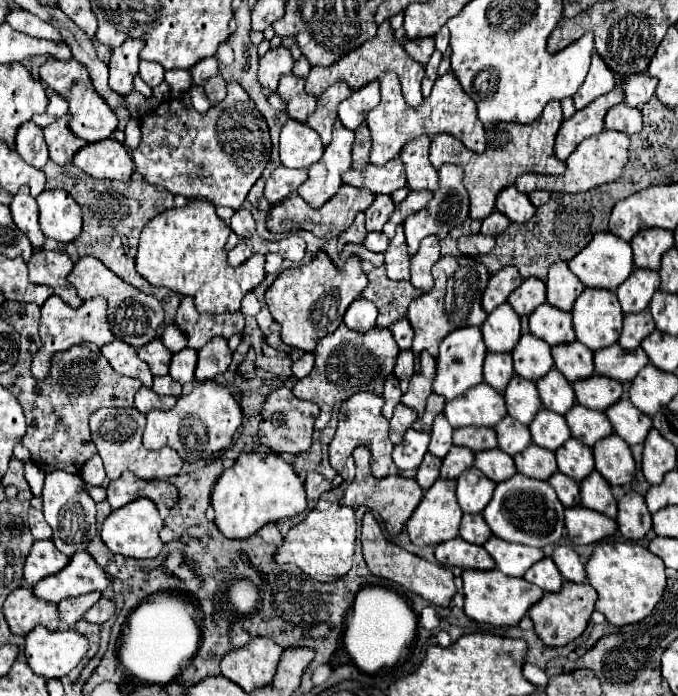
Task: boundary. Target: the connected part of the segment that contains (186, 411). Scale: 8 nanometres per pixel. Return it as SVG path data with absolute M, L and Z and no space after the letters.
M201 382L191 394L181 396L169 412L153 410L147 414L147 426L143 432L143 446L147 450L161 450L165 444L181 456L183 462L205 460L211 454L225 450L235 430L241 426L241 408L231 392L217 382Z

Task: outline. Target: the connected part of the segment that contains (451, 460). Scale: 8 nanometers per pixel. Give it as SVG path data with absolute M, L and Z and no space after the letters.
M453 446L449 450L449 454L443 458L441 478L459 478L467 468L473 466L473 458L475 458L475 454L471 450Z

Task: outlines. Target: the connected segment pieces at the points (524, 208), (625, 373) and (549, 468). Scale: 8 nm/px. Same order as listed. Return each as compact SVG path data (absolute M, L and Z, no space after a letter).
M509 186L501 190L497 196L497 206L501 214L505 214L511 222L529 222L531 216L535 214L535 206L529 202L527 194L521 194L515 186Z
M613 344L595 352L595 374L613 378L617 382L631 382L647 364L649 358L643 348L629 352L623 350L619 344Z
M537 444L527 446L523 452L513 456L517 470L529 478L537 480L549 480L557 472L557 462L555 462L555 452L545 450Z

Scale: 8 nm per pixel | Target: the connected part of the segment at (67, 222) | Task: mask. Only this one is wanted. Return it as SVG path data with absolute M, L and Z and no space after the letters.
M43 190L41 196L37 196L39 204L39 224L45 236L59 240L59 242L71 242L81 234L81 208L65 190Z

